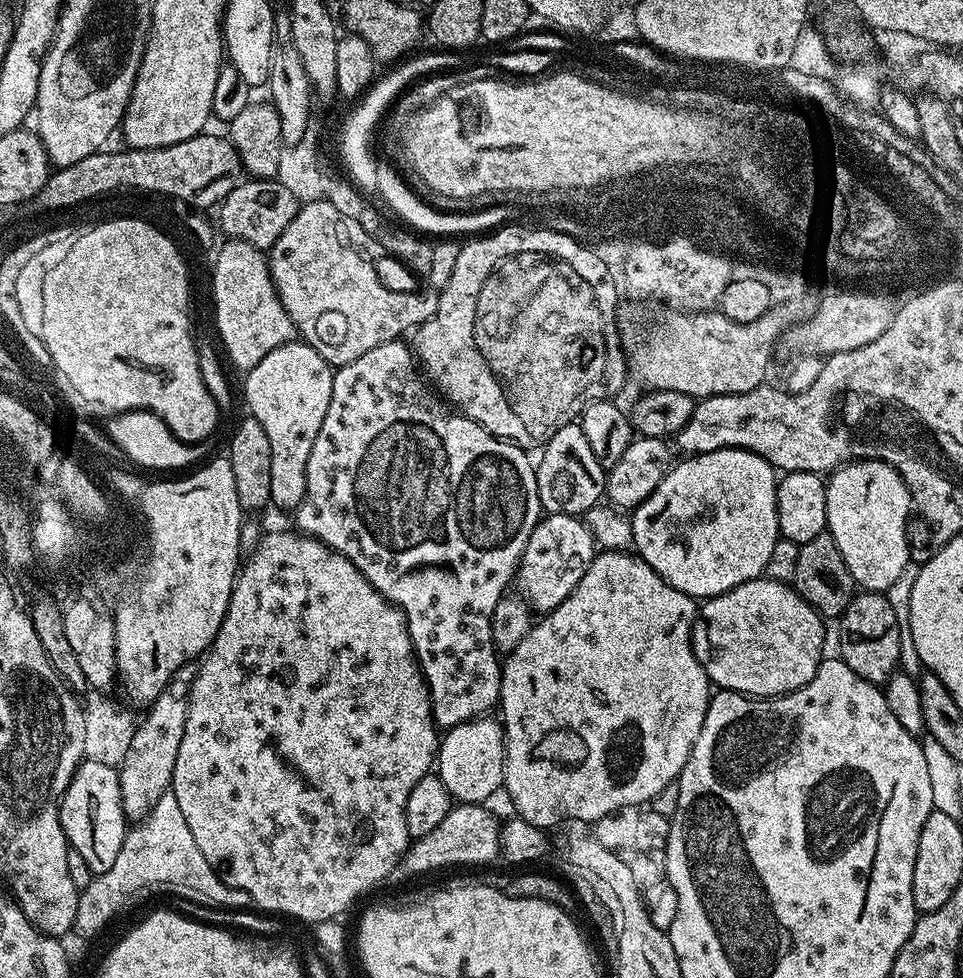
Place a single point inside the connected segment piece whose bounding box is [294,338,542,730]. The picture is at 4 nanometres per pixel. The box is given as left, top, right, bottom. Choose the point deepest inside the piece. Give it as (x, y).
(435, 511)

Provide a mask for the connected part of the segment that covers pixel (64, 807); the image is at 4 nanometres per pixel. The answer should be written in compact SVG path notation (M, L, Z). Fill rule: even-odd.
M81 760L70 786L60 799L60 825L64 828L70 847L86 858L86 866L90 866L92 873L110 870L118 859L118 850L122 850L126 831L119 771L102 762Z

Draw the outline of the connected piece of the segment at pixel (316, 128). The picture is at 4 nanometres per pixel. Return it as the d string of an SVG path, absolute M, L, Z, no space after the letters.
M318 118L308 121L306 132L302 136L301 142L285 145L279 154L278 170L276 179L284 185L286 190L294 194L300 203L308 203L312 200L328 198L331 205L338 210L343 219L350 219L357 224L363 235L376 234L378 244L384 251L396 258L407 268L420 274L420 277L427 277L431 267L431 255L433 254L432 244L417 233L406 229L405 227L384 226L382 227L382 216L377 208L370 202L371 199L365 198L363 193L345 179L332 178L328 176L321 168L318 162L318 142L322 132L322 124Z

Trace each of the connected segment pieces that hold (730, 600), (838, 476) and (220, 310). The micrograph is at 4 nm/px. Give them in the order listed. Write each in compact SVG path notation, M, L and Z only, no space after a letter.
M761 578L759 580L751 580L745 584L740 584L737 588L731 588L729 592L724 592L721 596L714 596L705 599L699 605L698 615L696 617L695 627L708 628L708 660L706 656L706 671L709 681L717 689L726 692L743 692L745 696L754 696L757 698L767 698L769 696L786 696L789 692L798 690L802 686L806 686L806 682L810 682L810 678L816 676L816 671L820 665L820 661L825 659L824 652L824 624L825 617L821 616L811 608L808 603L800 596L795 587L779 584L776 580L768 580L769 578Z
M853 460L827 477L826 531L838 542L846 570L863 591L887 593L905 570L910 561L908 511L913 508L906 482L885 460Z
M229 239L219 245L216 266L212 274L212 304L216 308L216 328L224 343L223 355L232 359L232 364L241 370L258 366L270 350L283 344L293 343L298 333L290 314L282 306L280 296L268 269L267 255L245 240Z

